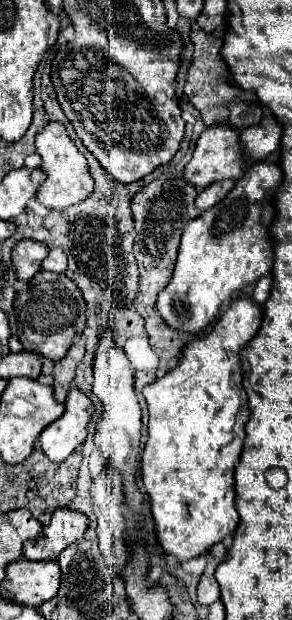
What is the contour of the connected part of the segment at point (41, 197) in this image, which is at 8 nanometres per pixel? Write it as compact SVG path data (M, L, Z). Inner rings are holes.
M49 122L37 136L35 136L35 148L41 156L41 170L45 172L47 180L37 190L37 200L51 208L51 210L65 210L71 204L83 202L93 192L93 178L87 168L85 156L77 150L75 142L67 136L67 130L61 122Z

